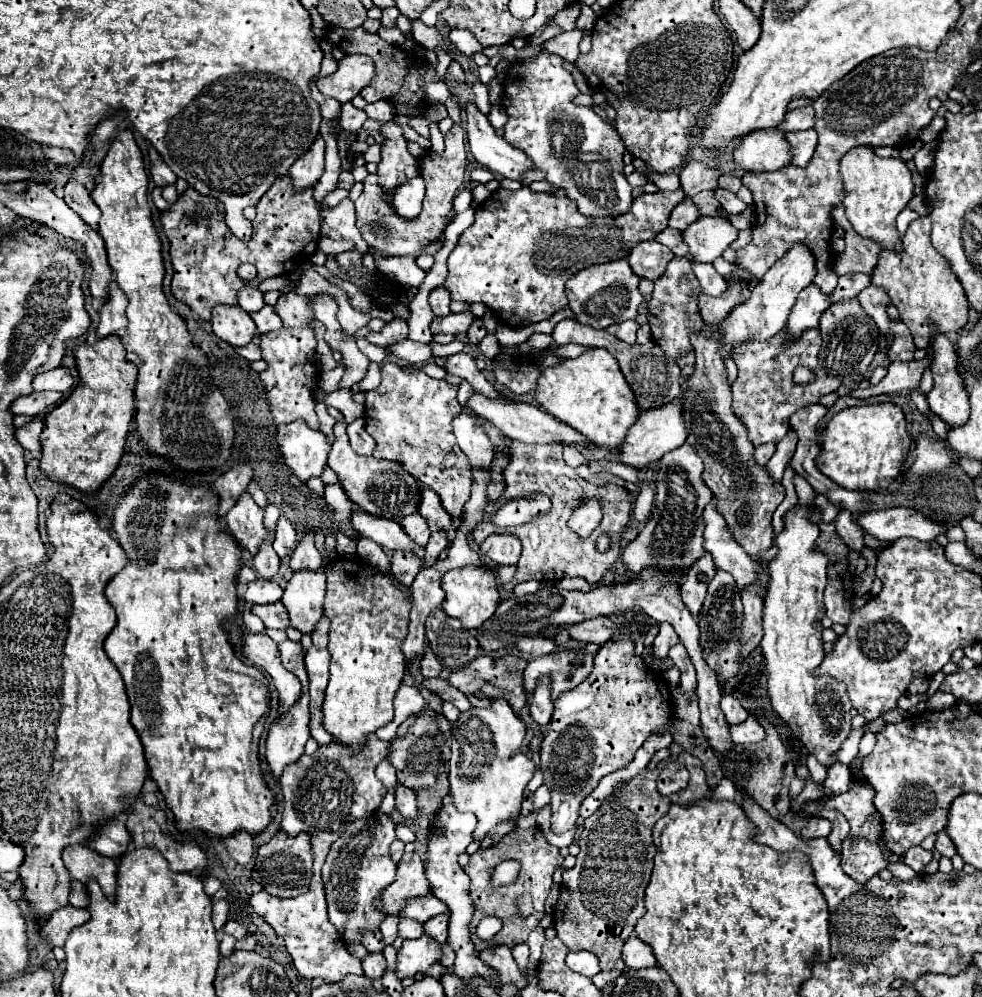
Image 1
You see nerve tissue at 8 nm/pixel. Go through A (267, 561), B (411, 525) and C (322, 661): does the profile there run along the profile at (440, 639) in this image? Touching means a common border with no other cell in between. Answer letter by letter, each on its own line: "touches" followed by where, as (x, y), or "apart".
A: apart
B: apart
C: apart

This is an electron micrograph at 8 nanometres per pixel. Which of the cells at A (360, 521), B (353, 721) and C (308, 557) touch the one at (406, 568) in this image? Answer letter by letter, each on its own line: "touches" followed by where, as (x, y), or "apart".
A: touches (409, 552)
B: touches (394, 577)
C: apart

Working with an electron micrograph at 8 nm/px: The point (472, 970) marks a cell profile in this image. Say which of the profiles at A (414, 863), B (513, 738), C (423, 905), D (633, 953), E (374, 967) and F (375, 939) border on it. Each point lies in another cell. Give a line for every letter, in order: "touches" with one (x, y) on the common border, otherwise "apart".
A: touches (426, 876)
B: touches (472, 813)
C: touches (442, 901)
D: apart
E: apart
F: apart

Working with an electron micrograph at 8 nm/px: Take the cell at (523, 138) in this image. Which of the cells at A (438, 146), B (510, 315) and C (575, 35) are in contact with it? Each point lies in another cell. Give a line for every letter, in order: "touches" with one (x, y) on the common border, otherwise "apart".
A: apart
B: touches (593, 215)
C: touches (554, 53)

